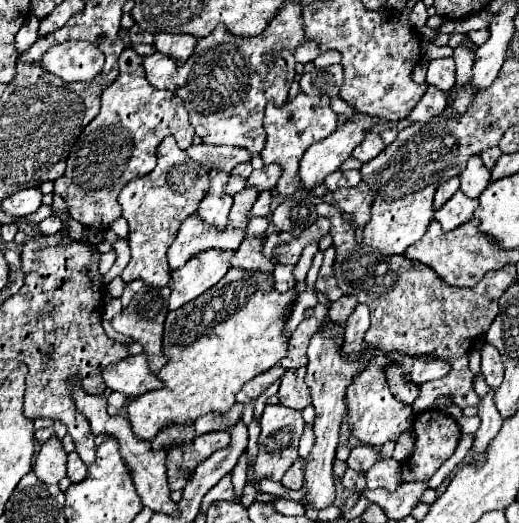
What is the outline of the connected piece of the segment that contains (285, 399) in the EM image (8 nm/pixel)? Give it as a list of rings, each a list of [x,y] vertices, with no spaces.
[[[306,367],[301,369],[289,369],[283,379],[281,379],[281,387],[279,387],[279,403],[285,407],[293,407],[293,409],[303,409],[311,404],[311,394],[309,387],[305,383]]]

